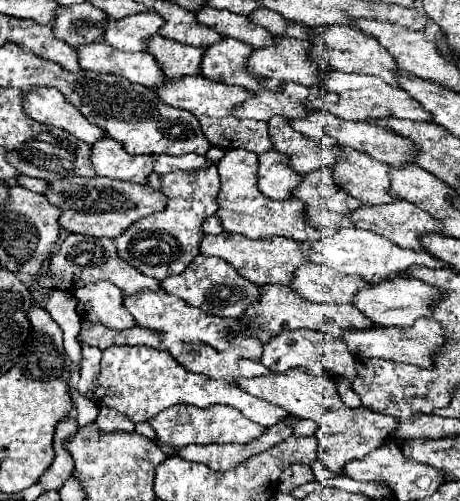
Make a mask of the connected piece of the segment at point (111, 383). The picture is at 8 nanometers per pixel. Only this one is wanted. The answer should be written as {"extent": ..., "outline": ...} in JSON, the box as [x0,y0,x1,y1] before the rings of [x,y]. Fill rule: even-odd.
{"extent":[93,346,288,426],"outline":[[[109,346],[103,350],[101,360],[101,374],[97,380],[97,390],[93,394],[93,400],[99,406],[109,406],[125,416],[129,416],[133,422],[147,422],[161,410],[175,406],[175,404],[191,404],[197,408],[207,408],[213,404],[227,404],[237,408],[245,418],[261,424],[261,426],[273,426],[277,422],[287,418],[288,412],[269,404],[263,398],[251,396],[243,392],[239,386],[231,386],[225,380],[213,380],[205,374],[195,374],[163,350],[155,350],[149,346]]]}

